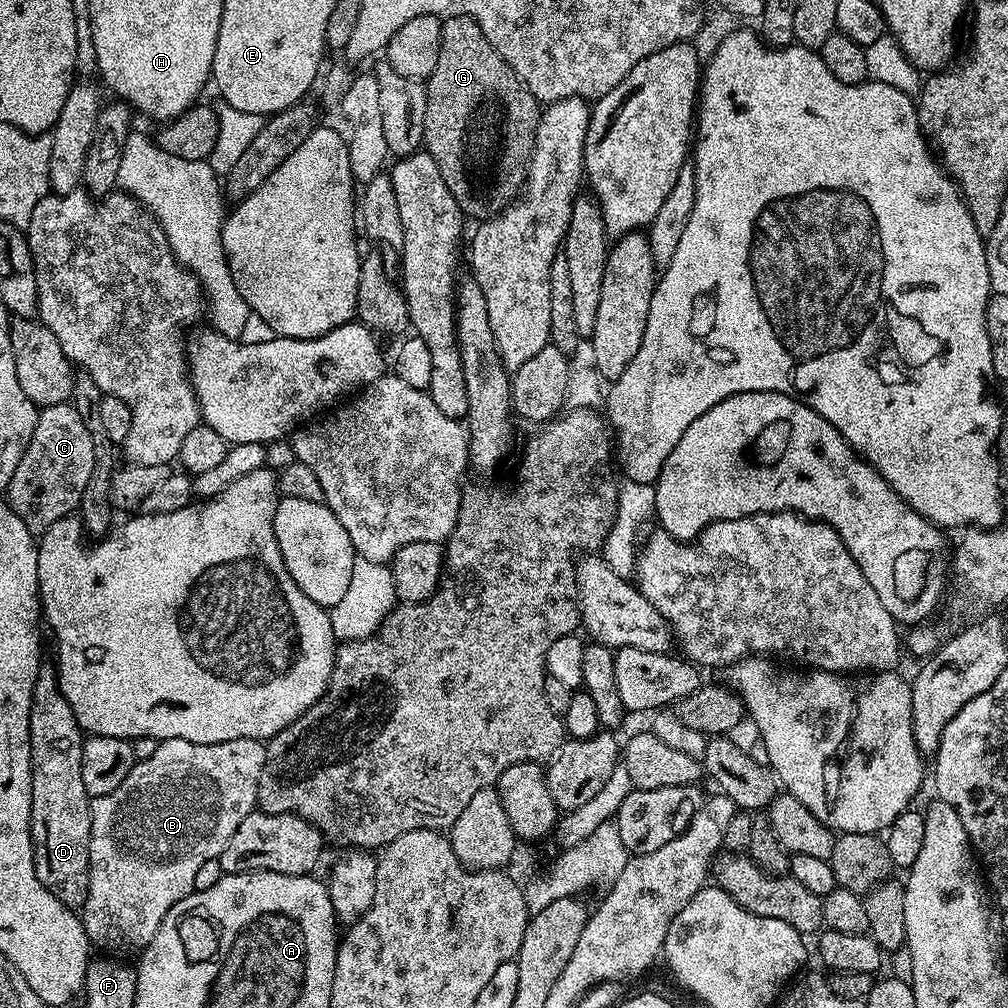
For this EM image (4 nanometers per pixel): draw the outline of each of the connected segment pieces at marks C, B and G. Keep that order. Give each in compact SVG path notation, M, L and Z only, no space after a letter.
M72 404L41 408L36 414L34 434L30 434L30 442L18 466L14 466L6 499L14 514L26 522L29 532L45 532L58 518L72 516L79 509L84 484L93 469L93 443Z
M182 738L159 741L156 751L146 758L145 761L137 760L135 766L122 778L122 786L118 790L110 790L110 794L102 794L92 800L92 825L90 826L90 870L88 871L88 892L84 895L84 907L82 909L82 919L84 929L88 935L89 945L96 944L108 954L122 954L118 952L133 952L139 954L154 938L154 934L160 932L162 918L182 898L189 896L196 891L194 878L198 874L198 869L205 862L219 860L222 850L226 850L226 842L230 842L230 837L234 835L234 830L238 830L242 818L250 814L257 807L256 795L258 794L258 778L262 778L262 766L264 765L265 745L259 740L250 738L238 738L230 742L221 744L199 744L198 742L186 742Z
M467 14L459 15L449 15L447 17L449 20L445 19L442 23L442 46L438 50L438 66L434 66L434 74L430 74L426 82L426 126L423 147L434 158L434 162L438 162L438 170L442 170L442 182L450 186L450 194L454 194L454 202L459 206L461 213L465 217L473 216L474 221L481 222L500 215L513 200L521 195L528 162L532 159L532 151L536 145L536 131L542 108L530 94L528 87L520 81L518 74L514 74L512 67L504 61L502 54L498 54L498 50L494 50L494 46L486 42L486 34L482 34L478 22L474 22Z

